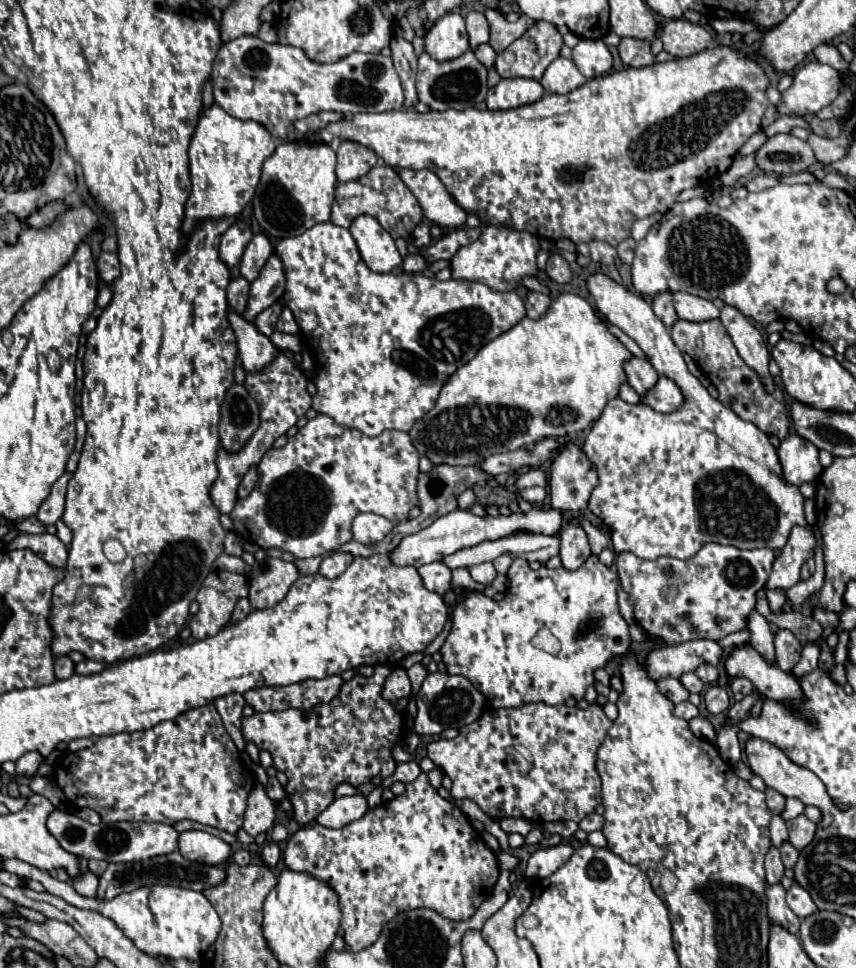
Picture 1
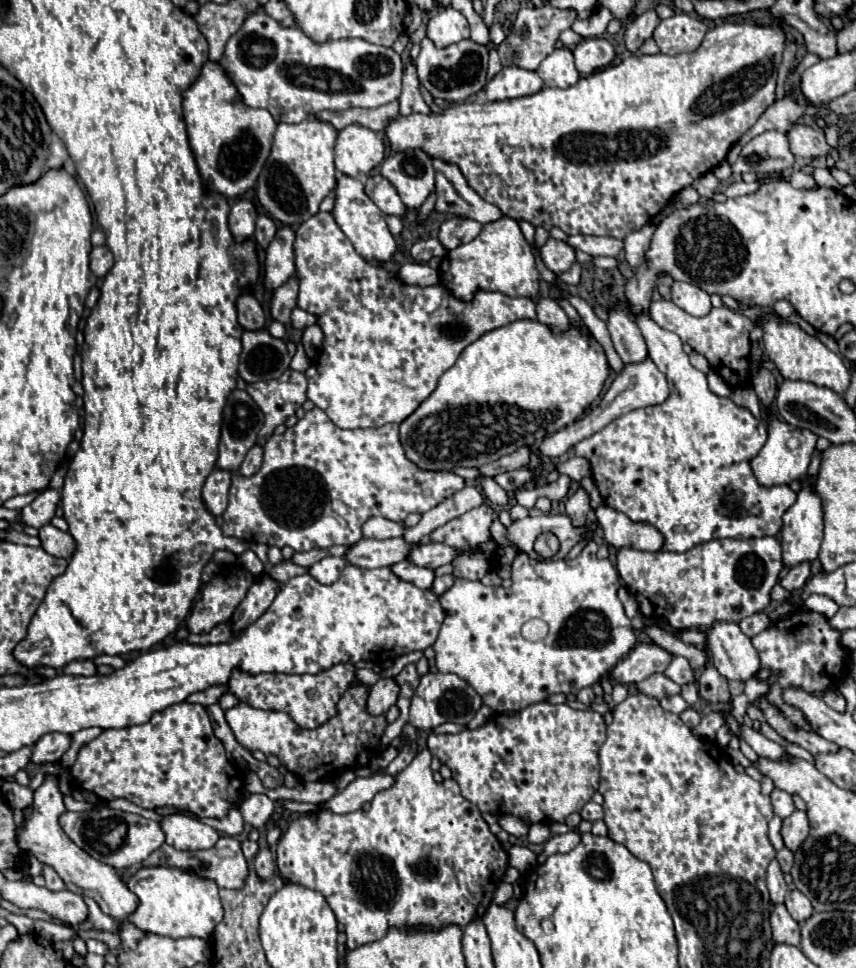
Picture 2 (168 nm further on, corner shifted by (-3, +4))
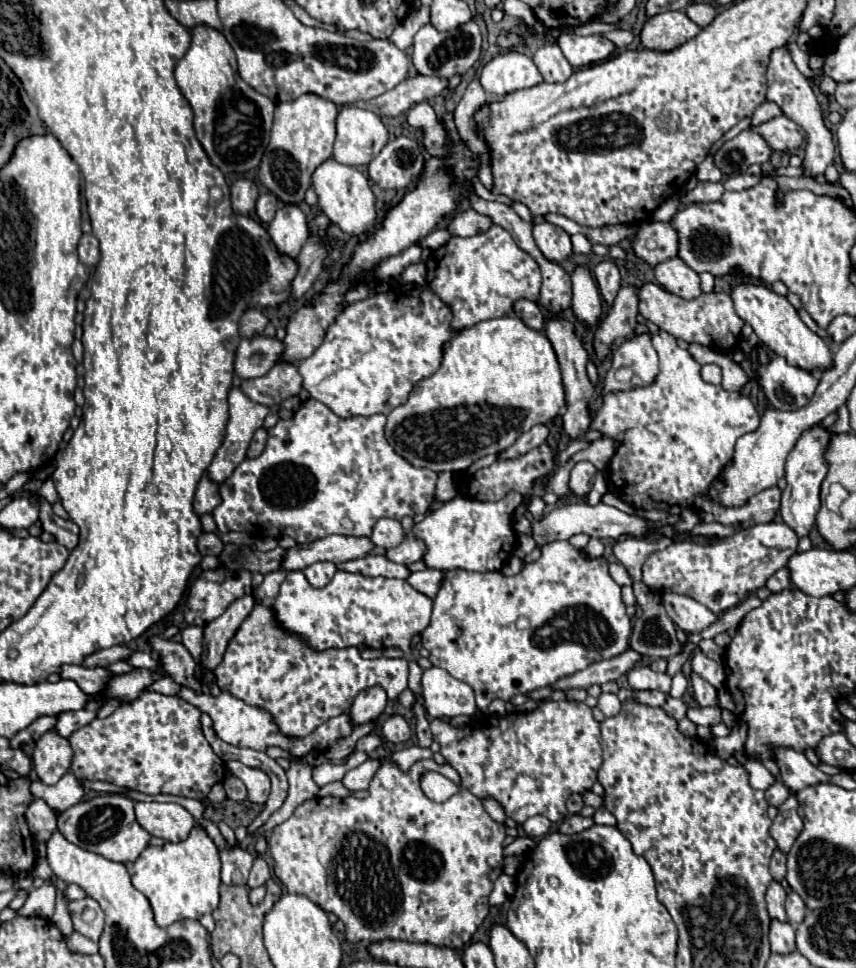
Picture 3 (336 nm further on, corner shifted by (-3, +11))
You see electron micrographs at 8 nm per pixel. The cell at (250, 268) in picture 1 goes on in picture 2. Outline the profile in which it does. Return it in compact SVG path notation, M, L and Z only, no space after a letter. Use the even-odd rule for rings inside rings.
M260 214L256 220L256 232L254 232L254 240L258 242L258 246L268 248L274 234L276 234L276 222L270 216Z

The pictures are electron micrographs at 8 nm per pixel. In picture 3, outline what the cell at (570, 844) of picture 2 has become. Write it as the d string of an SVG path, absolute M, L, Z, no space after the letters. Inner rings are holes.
M570 815L570 817L566 817L566 819L560 823L558 831L564 833L564 835L574 835L574 833L580 833L580 831L592 827L592 825L594 825L592 819L586 819L586 817L582 817L582 815Z

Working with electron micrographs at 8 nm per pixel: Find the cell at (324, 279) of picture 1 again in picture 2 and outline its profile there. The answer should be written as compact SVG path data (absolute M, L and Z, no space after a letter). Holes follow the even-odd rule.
M318 212L316 216L308 218L298 230L296 230L296 244L294 244L294 250L296 250L296 274L300 278L300 294L298 294L298 308L302 310L308 310L318 318L318 326L322 328L324 336L326 338L336 338L336 340L324 340L322 344L322 356L318 358L316 366L310 366L304 374L308 378L308 400L312 400L320 410L326 412L326 416L338 426L338 428L344 428L344 430L354 430L354 428L376 428L376 426L382 426L382 424L388 424L388 422L396 422L400 424L402 420L406 420L418 406L422 400L426 400L436 384L438 384L438 378L456 362L456 358L460 356L460 352L476 342L482 334L494 330L494 328L500 328L504 324L510 324L514 320L536 320L536 304L530 300L530 298L510 298L510 296L504 296L500 292L478 292L474 296L472 302L462 302L462 300L456 300L442 284L436 284L436 286L426 286L426 288L420 288L420 286L408 286L404 284L398 276L394 278L394 274L386 272L384 268L376 268L372 266L370 262L366 262L360 254L356 254L356 250L352 248L352 242L344 236L344 232L338 228L338 224L334 222L334 216L330 212Z

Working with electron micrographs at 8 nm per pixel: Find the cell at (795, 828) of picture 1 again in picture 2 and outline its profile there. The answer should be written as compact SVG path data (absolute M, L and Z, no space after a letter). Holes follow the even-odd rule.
M794 810L788 818L784 818L782 822L782 838L784 838L784 846L792 852L796 852L800 848L800 844L806 840L808 836L808 816L802 810Z

